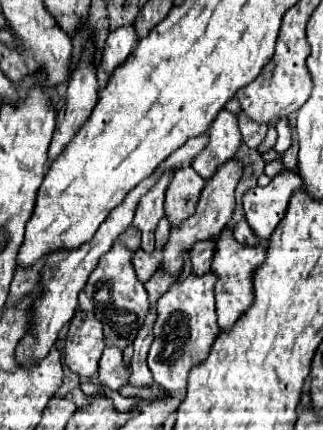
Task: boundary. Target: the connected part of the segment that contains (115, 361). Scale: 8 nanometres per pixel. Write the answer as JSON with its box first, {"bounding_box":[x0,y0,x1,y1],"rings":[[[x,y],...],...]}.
{"bounding_box":[99,347,129,391],"rings":[[[105,347],[99,361],[99,379],[113,391],[119,391],[129,383],[129,367],[123,361],[123,351],[117,347]]]}

